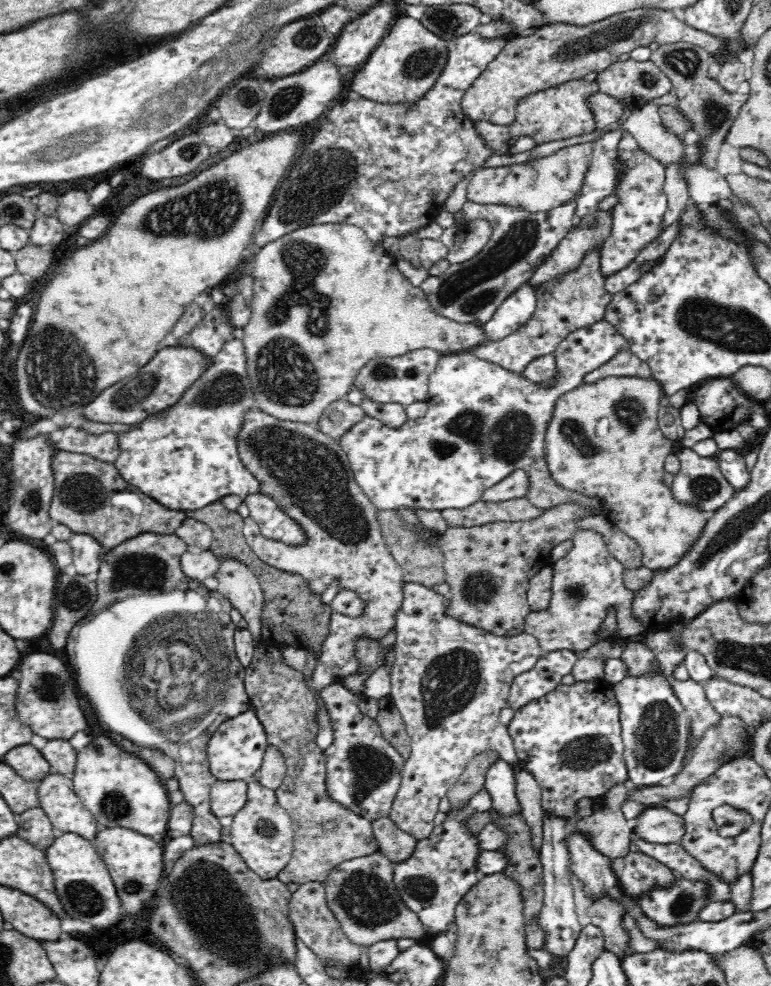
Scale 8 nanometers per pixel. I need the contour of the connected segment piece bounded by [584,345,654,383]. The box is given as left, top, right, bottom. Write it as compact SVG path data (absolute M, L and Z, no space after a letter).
M627 345L620 348L615 356L600 368L589 372L584 377L584 382L596 382L601 378L618 376L654 379L651 366L647 362L640 360Z

